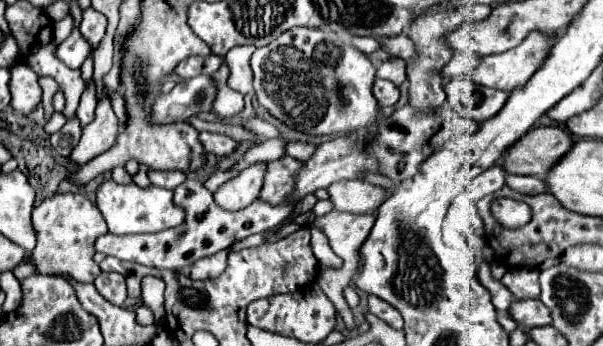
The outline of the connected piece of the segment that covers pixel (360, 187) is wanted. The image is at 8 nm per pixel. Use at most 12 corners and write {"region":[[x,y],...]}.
{"region":[[366,180],[336,182],[328,192],[336,210],[374,212],[388,198]]}

